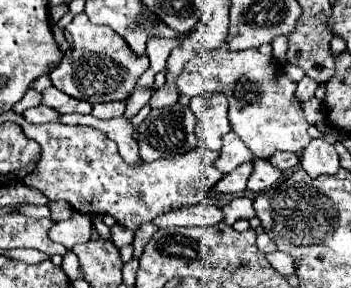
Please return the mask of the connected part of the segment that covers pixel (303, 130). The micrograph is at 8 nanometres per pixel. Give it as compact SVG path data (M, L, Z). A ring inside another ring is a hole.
M223 43L219 49L195 57L185 65L181 77L177 79L177 89L189 97L223 93L229 101L231 129L259 159L267 159L279 149L299 153L311 141L307 133L309 123L303 117L301 101L295 97L297 85L285 77L283 69L273 57L261 55L257 49L229 53L227 45Z

